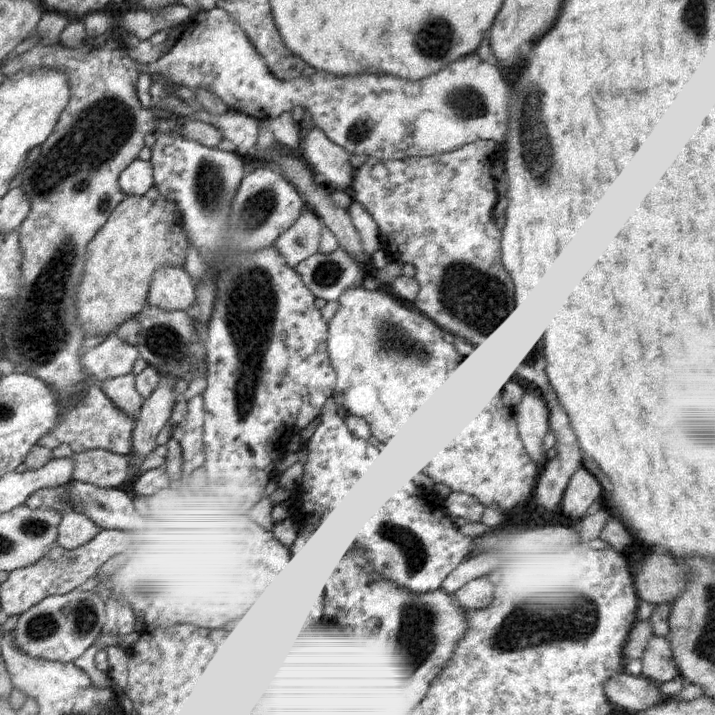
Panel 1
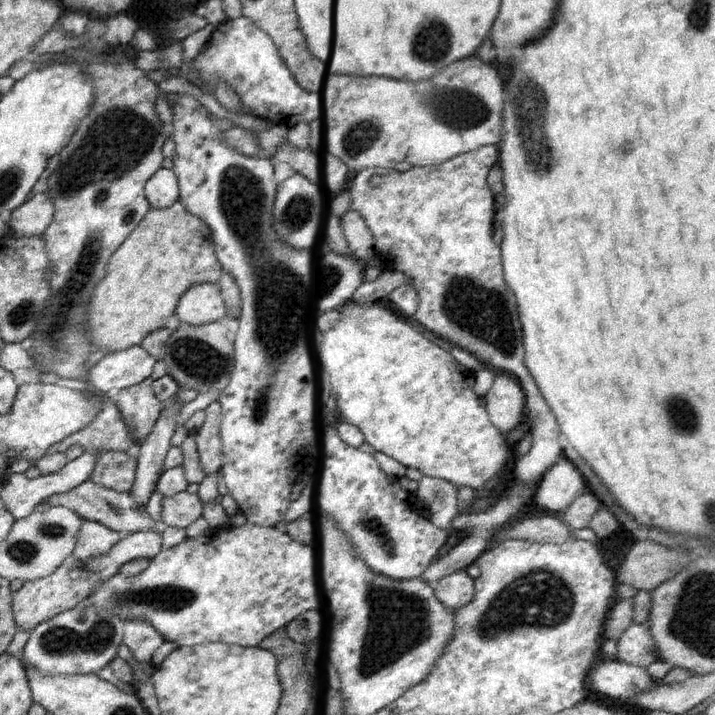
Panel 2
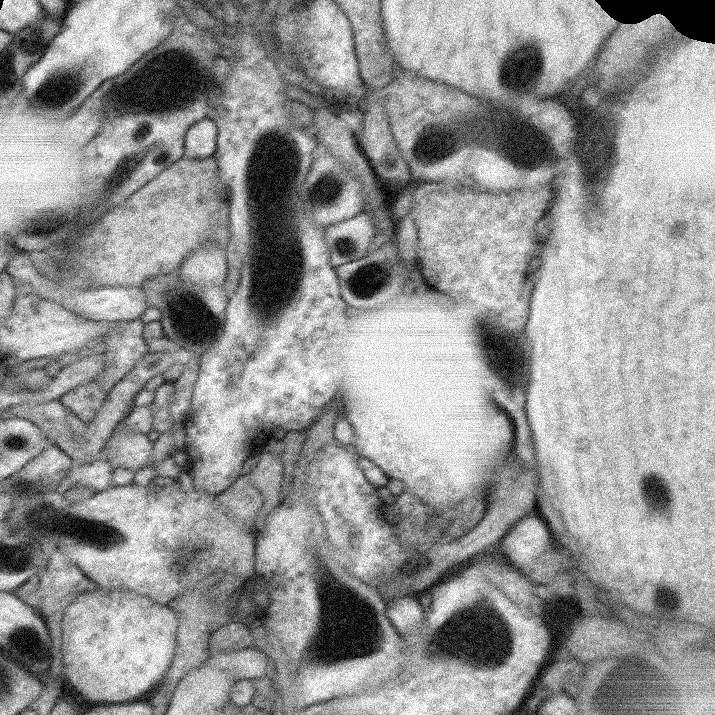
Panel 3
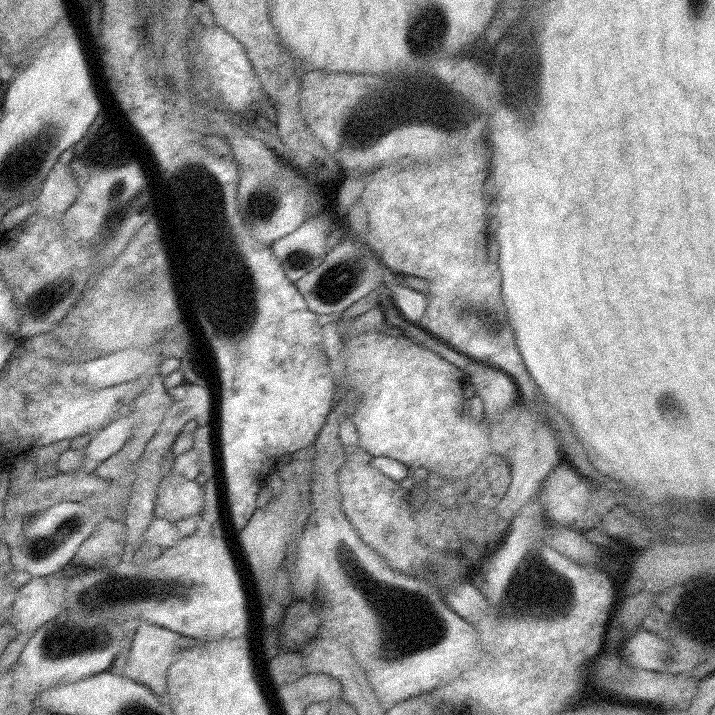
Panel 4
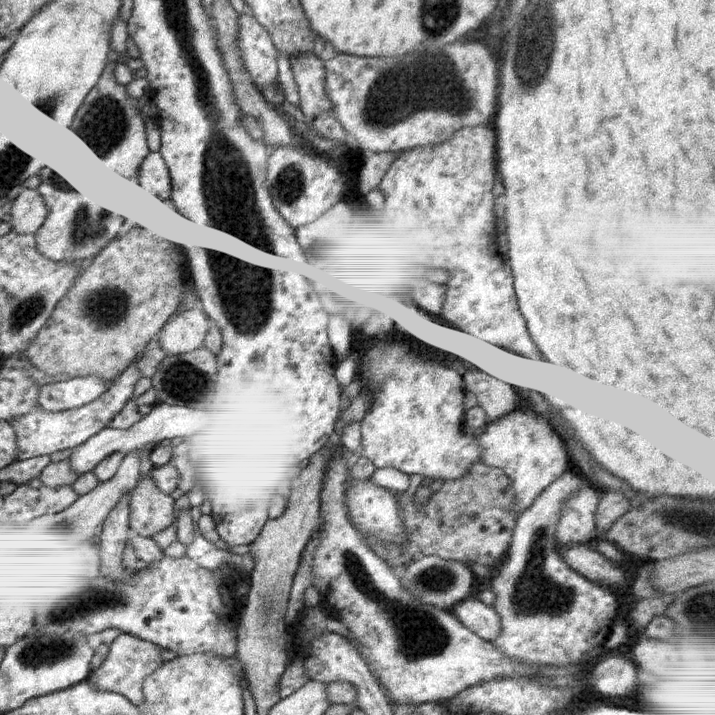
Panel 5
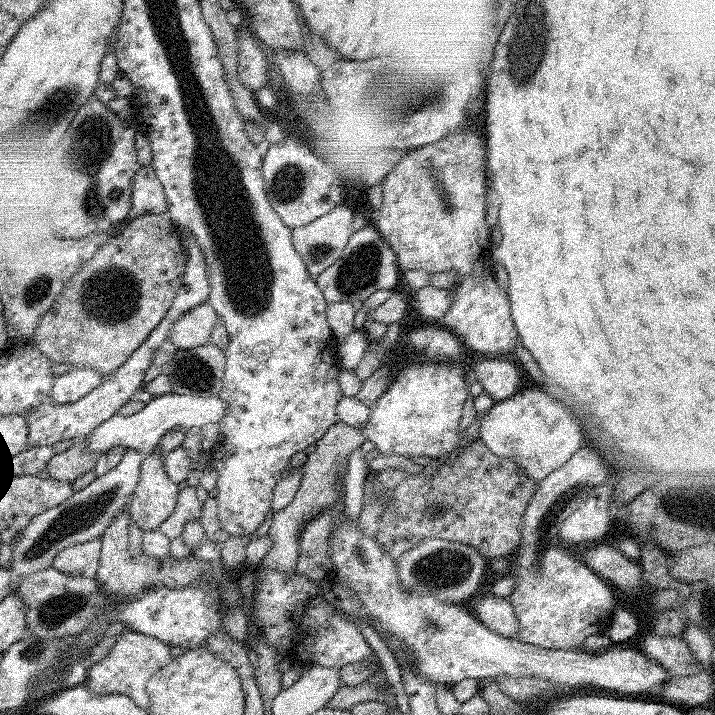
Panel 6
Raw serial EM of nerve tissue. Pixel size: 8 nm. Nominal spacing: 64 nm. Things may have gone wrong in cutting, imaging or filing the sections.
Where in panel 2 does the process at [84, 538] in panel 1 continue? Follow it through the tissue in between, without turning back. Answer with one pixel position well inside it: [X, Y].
[94, 540]

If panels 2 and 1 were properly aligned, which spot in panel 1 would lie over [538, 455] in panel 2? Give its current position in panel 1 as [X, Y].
[559, 466]

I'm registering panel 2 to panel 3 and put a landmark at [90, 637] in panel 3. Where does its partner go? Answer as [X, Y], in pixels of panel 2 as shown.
[187, 698]

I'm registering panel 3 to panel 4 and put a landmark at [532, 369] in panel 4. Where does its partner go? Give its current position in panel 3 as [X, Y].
[532, 415]

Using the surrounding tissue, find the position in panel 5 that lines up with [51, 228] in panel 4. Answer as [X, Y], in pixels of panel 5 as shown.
[20, 251]

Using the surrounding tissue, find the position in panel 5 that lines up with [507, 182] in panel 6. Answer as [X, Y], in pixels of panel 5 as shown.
[512, 173]

